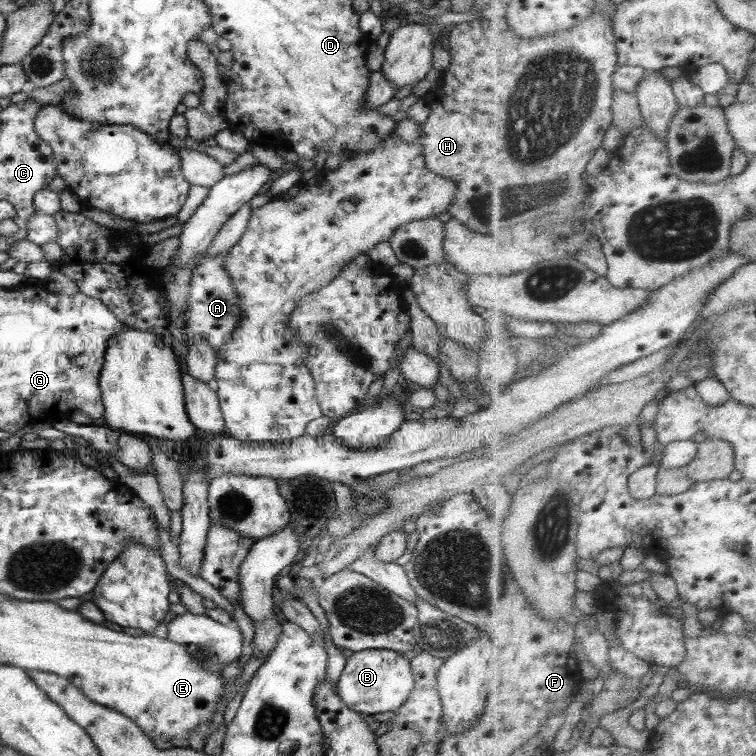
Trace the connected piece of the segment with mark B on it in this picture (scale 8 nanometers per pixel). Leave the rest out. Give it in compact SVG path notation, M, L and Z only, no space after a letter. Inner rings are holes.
M361 650L347 658L337 683L342 701L349 709L363 715L396 711L414 690L415 680L410 660L395 650Z

